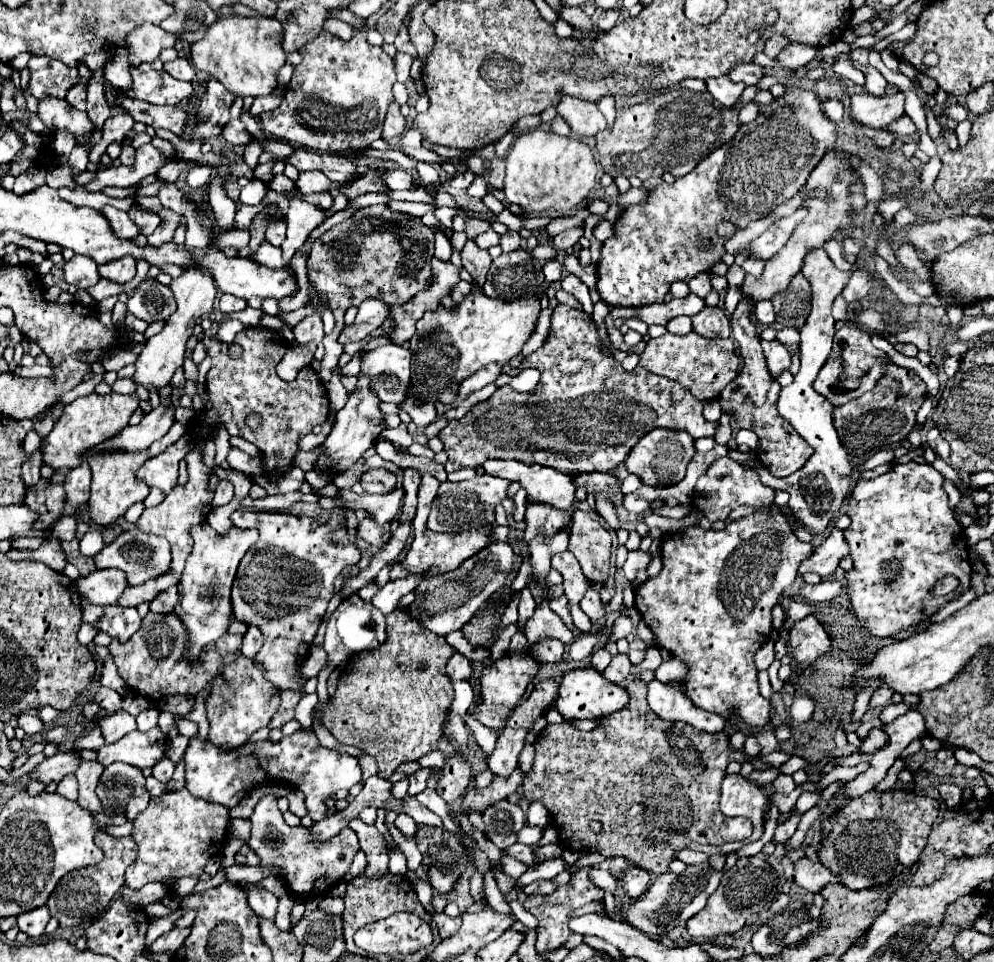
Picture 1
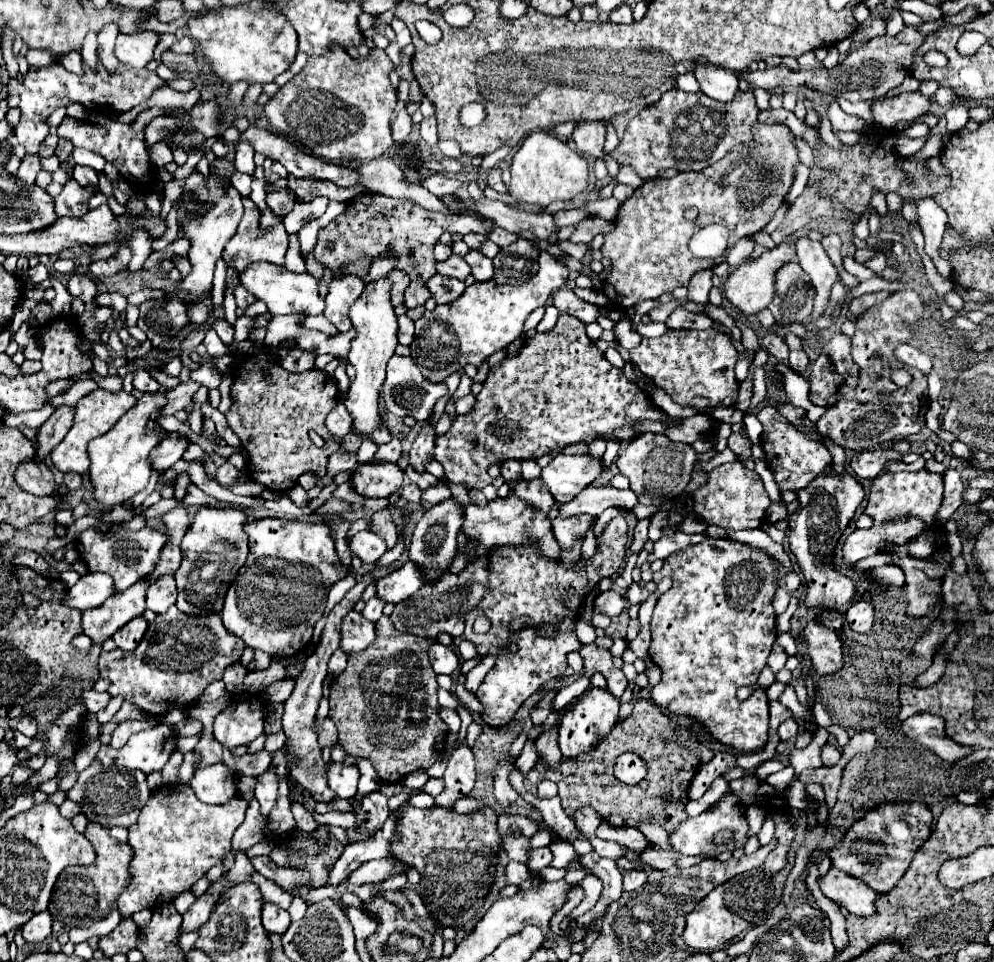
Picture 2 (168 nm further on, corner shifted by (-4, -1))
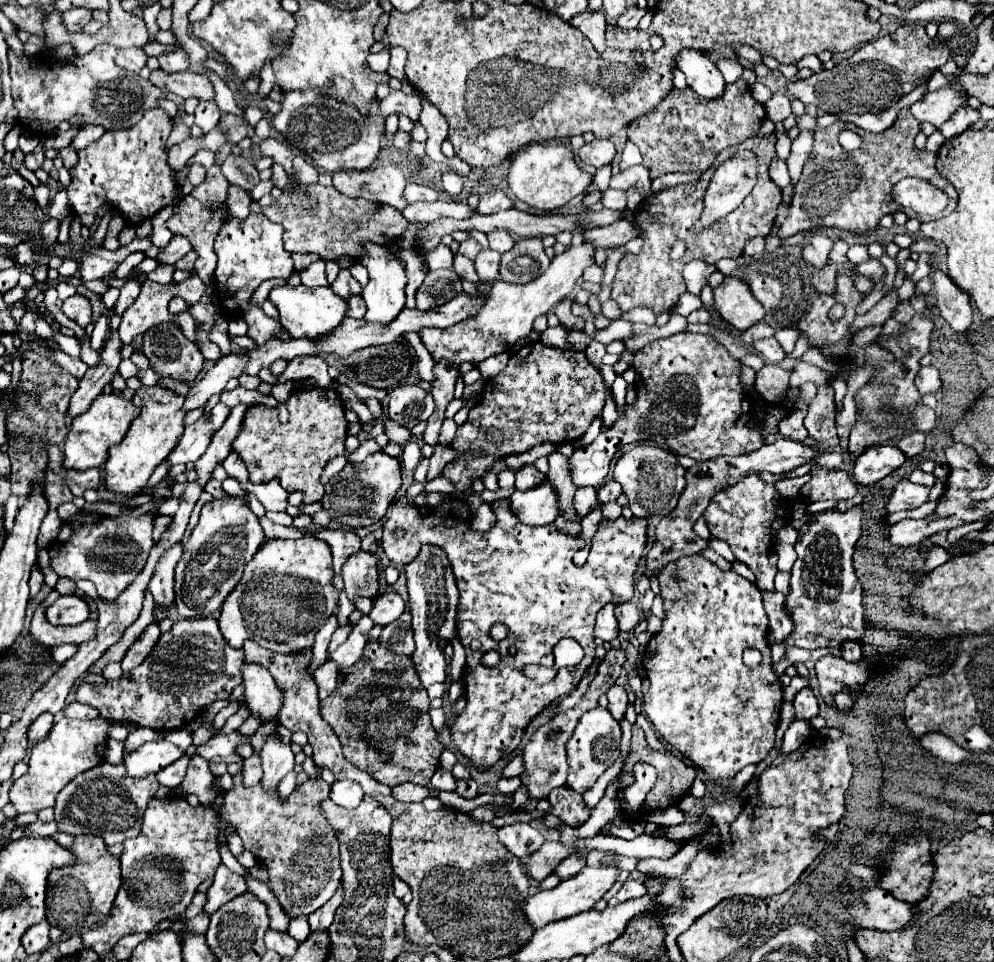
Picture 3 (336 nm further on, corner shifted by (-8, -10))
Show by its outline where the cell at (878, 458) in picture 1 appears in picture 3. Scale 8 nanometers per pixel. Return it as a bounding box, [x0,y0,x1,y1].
[897,433,925,457]

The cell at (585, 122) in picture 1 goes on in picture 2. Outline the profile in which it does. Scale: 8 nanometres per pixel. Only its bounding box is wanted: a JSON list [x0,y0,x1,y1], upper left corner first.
[573,122,607,158]

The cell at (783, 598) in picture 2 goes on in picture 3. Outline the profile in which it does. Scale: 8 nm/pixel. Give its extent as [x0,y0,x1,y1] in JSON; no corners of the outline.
[703,475,787,593]

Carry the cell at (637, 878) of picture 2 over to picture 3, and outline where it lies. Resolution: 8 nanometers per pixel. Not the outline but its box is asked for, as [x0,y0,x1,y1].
[609,879,647,905]

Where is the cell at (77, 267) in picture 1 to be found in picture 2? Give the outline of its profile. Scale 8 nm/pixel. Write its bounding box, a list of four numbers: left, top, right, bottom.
[67,274,97,302]

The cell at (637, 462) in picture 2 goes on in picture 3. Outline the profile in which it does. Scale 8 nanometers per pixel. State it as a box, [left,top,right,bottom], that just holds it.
[613,445,687,519]

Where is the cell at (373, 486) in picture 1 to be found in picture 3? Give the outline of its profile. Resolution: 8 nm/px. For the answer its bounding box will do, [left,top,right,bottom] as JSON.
[321,451,401,527]

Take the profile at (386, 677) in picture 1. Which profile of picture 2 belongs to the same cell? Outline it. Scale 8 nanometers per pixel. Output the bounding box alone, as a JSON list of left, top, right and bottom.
[329,616,447,784]

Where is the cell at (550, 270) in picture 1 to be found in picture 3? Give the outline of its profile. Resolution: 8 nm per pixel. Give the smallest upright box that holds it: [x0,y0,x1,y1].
[419,243,595,367]

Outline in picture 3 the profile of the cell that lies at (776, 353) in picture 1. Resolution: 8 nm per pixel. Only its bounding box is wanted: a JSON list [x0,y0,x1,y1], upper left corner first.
[753,337,785,363]

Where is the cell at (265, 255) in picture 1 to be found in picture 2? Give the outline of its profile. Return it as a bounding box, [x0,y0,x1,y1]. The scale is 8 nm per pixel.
[223,198,289,274]

